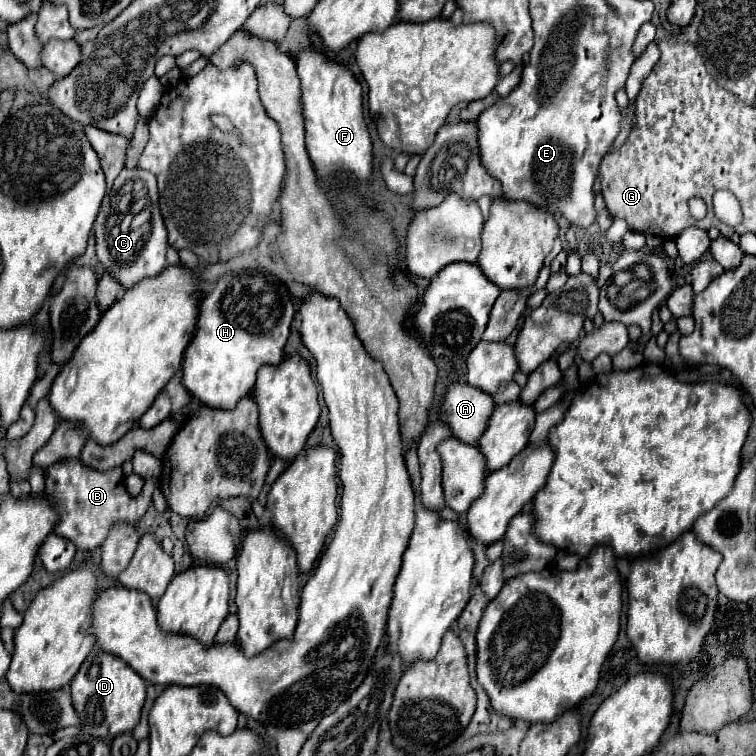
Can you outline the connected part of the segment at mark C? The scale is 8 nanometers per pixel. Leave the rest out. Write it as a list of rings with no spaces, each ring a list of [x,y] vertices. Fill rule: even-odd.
[[[124,168],[118,174],[112,192],[102,200],[98,218],[94,222],[94,236],[98,260],[124,290],[132,288],[144,278],[158,276],[166,268],[166,226],[158,208],[158,188],[154,174],[140,168]],[[128,216],[132,216],[130,222]]]

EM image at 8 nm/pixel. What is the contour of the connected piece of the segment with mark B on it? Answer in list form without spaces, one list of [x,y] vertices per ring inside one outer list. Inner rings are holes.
[[[62,460],[46,470],[46,492],[52,506],[58,512],[58,524],[54,532],[76,544],[78,550],[92,552],[102,546],[108,532],[118,522],[136,524],[148,510],[150,498],[142,496],[136,500],[128,494],[124,484],[122,468],[112,468],[108,472],[98,472],[84,466],[80,460]]]

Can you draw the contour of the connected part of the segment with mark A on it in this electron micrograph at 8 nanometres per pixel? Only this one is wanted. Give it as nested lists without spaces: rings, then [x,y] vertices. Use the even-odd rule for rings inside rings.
[[[452,382],[446,386],[440,418],[458,440],[476,444],[494,406],[490,394],[476,390],[468,382]]]

